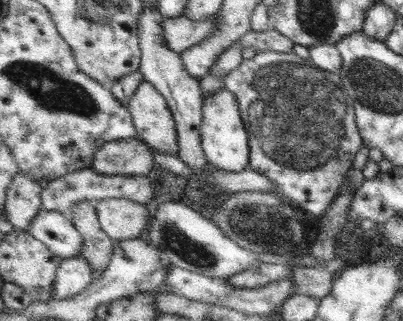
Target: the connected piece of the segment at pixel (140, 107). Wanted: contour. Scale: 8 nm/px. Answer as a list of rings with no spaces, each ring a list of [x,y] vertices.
[[[142,81],[138,93],[127,105],[135,127],[148,145],[160,152],[178,155],[178,128],[170,105],[152,83]]]

